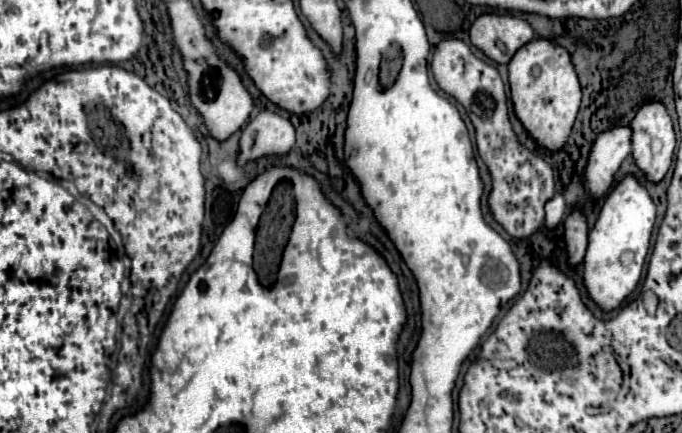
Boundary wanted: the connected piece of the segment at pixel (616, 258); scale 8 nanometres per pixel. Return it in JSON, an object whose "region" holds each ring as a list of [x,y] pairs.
{"region":[[[625,175],[605,197],[599,219],[589,233],[589,247],[583,267],[583,283],[589,297],[603,309],[611,311],[619,307],[625,297],[637,287],[643,271],[645,257],[649,253],[653,225],[655,225],[655,201],[649,191],[639,183],[635,175]]]}

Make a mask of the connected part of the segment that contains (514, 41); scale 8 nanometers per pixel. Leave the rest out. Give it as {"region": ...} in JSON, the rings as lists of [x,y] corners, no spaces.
{"region":[[[483,13],[469,29],[471,43],[495,63],[509,63],[519,47],[535,37],[533,27],[511,13]]]}

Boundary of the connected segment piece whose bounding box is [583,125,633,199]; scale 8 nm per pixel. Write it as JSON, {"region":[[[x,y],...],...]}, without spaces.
{"region":[[[619,125],[603,131],[593,143],[589,163],[585,167],[585,187],[593,199],[605,195],[613,183],[621,161],[631,153],[631,127]]]}

